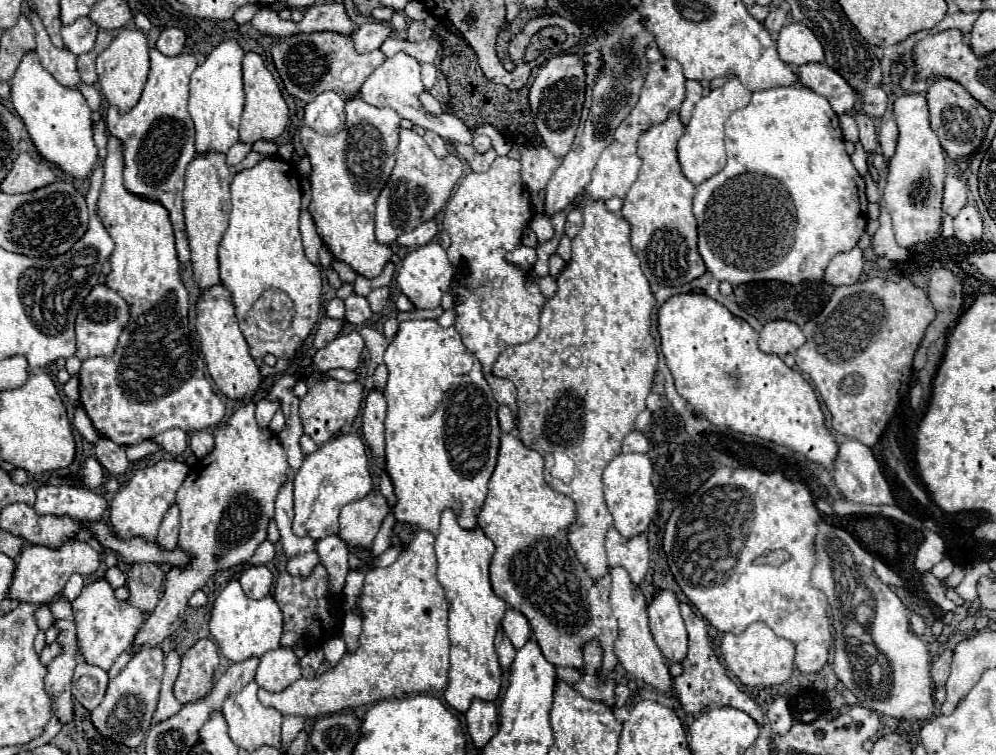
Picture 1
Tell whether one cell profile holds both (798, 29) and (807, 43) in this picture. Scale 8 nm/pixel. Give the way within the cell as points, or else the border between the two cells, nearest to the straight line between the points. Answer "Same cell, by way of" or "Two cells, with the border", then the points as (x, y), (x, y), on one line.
Same cell, by way of (799, 38)

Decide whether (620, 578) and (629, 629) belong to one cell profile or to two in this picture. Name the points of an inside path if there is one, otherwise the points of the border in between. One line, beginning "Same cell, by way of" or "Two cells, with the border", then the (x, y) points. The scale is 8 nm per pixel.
Same cell, by way of (627, 604)

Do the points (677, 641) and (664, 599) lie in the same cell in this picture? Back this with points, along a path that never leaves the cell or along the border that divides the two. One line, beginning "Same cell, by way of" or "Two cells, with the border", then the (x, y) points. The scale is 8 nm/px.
Same cell, by way of (678, 641), (676, 622)

